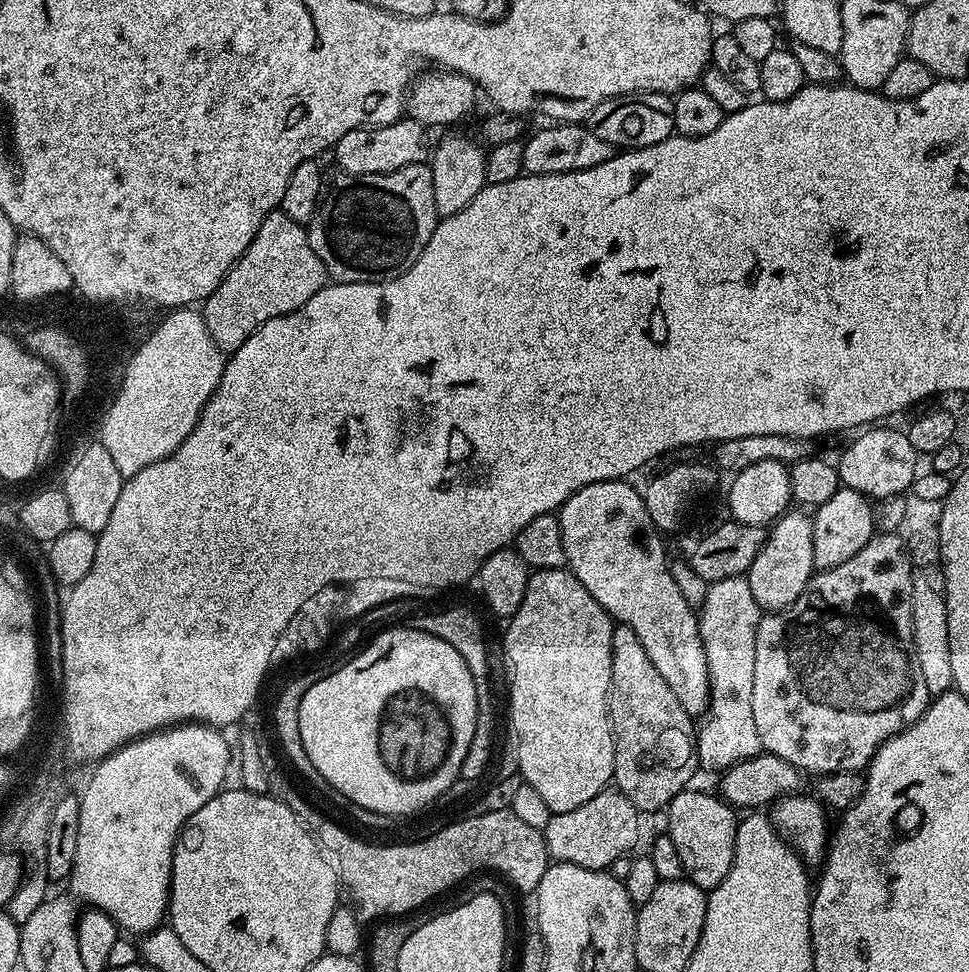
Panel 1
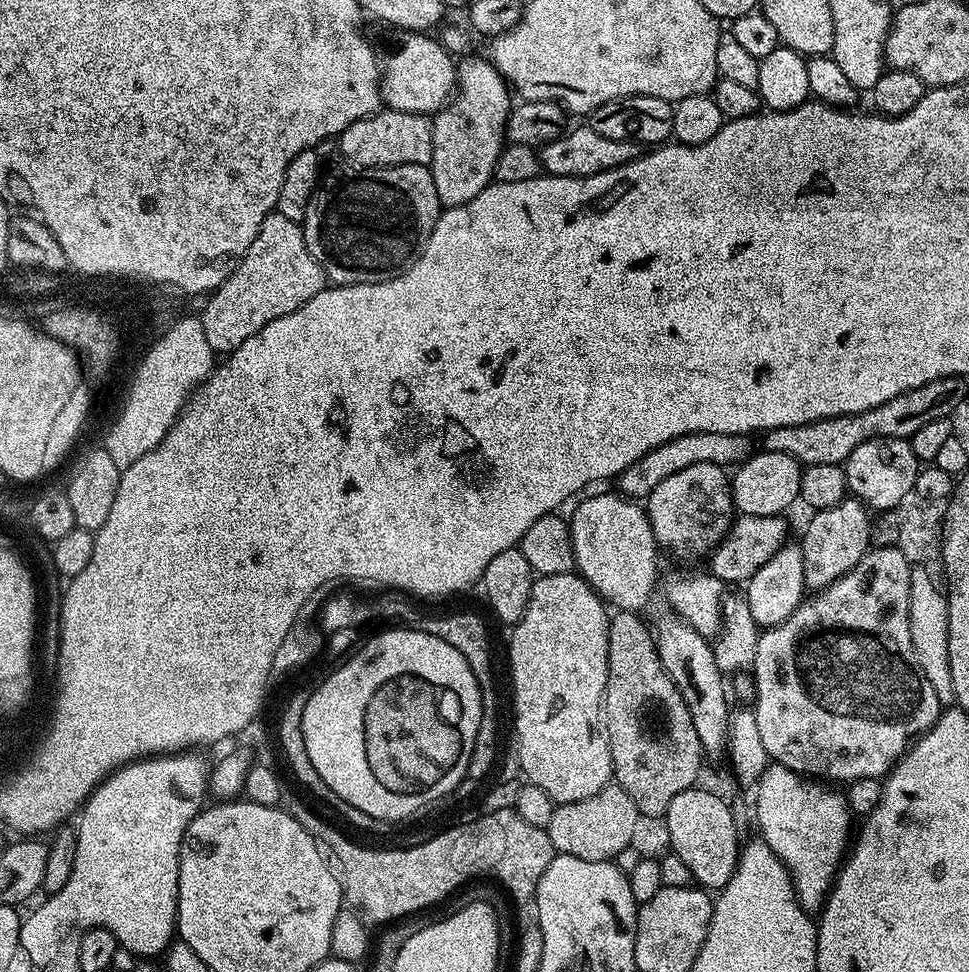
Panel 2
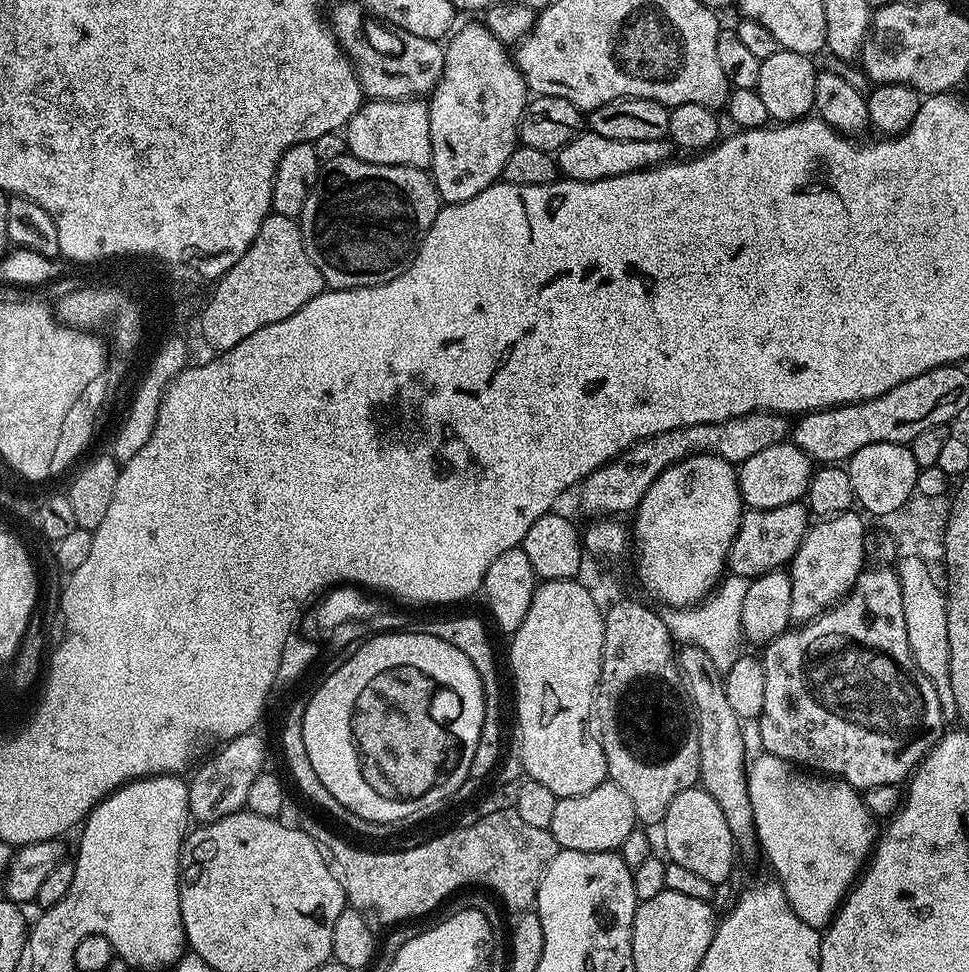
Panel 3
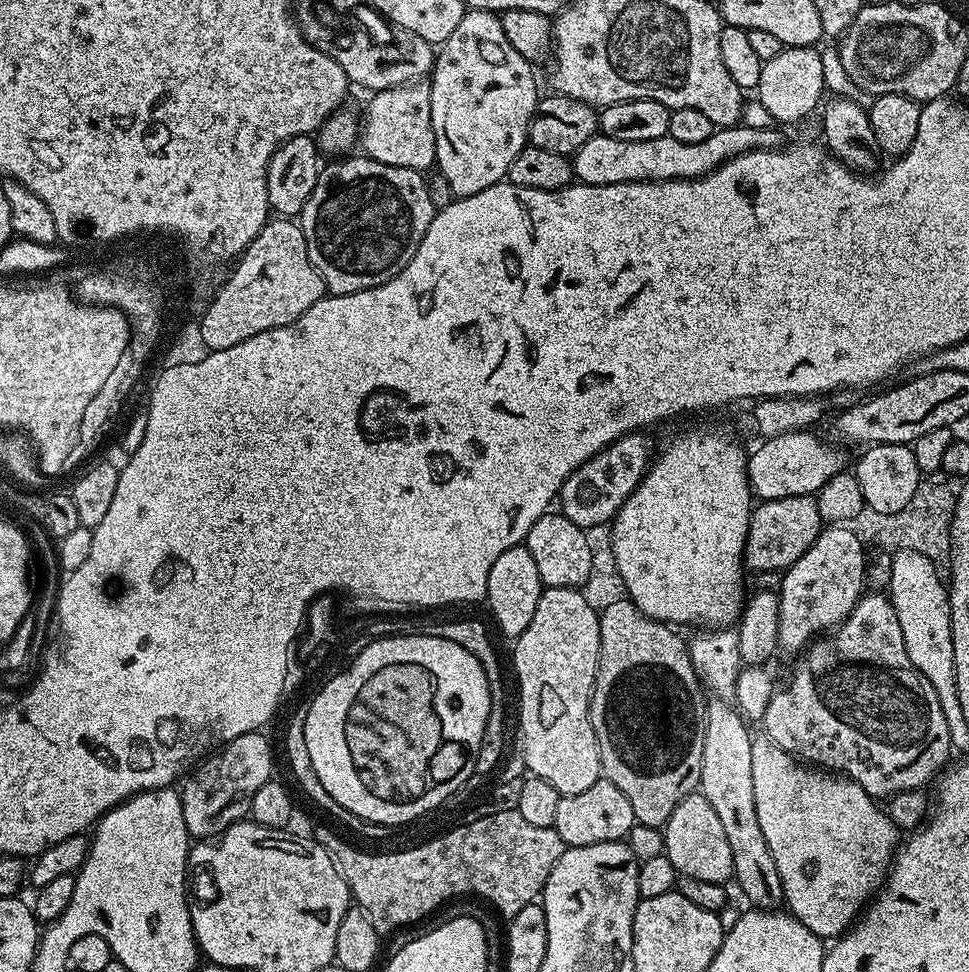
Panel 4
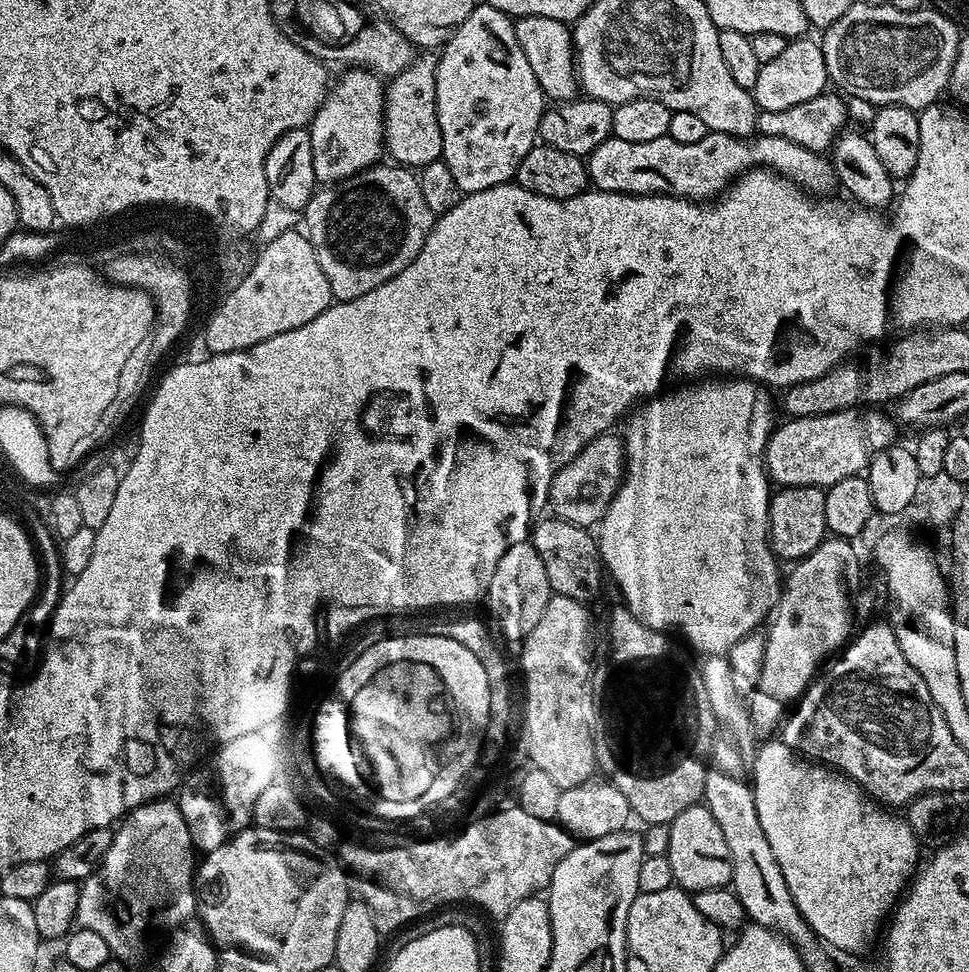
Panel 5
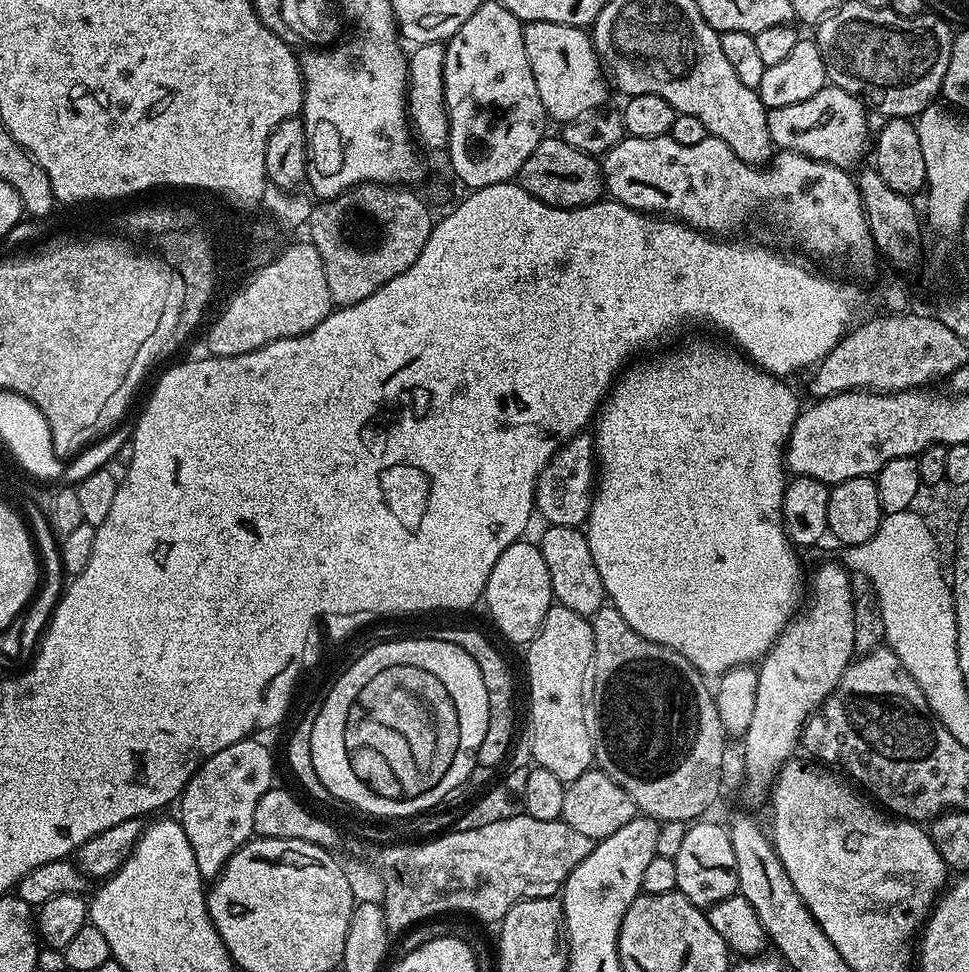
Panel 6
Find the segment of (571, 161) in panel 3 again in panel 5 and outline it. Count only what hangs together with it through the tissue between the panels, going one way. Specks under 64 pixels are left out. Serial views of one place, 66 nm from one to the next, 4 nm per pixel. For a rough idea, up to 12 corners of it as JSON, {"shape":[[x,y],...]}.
{"shape":[[708,132],[622,142],[586,157],[593,189],[719,197],[753,166],[813,194],[831,159],[787,138]]}

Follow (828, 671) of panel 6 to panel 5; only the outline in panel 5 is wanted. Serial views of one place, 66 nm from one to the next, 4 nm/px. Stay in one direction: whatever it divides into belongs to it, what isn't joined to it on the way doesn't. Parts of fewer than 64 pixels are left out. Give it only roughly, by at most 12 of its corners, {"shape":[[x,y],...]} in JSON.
{"shape":[[824,539],[783,577],[750,697],[771,737],[853,635],[860,560]]}

